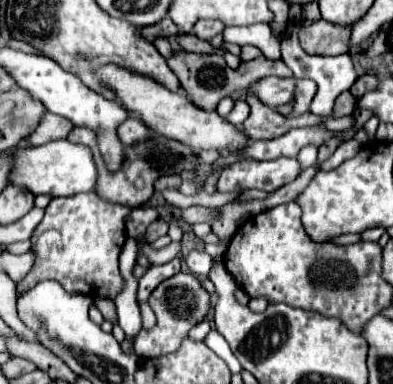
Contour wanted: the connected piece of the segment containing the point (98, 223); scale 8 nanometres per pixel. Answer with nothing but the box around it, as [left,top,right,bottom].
[16,192,128,300]

